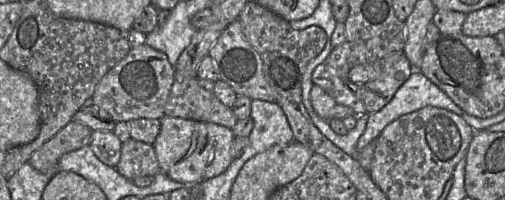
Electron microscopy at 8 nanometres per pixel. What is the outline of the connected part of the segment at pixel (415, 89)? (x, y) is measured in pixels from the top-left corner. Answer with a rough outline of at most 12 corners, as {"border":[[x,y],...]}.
{"border":[[414,69],[387,105],[367,114],[359,153],[392,121],[426,106],[463,110]]}

